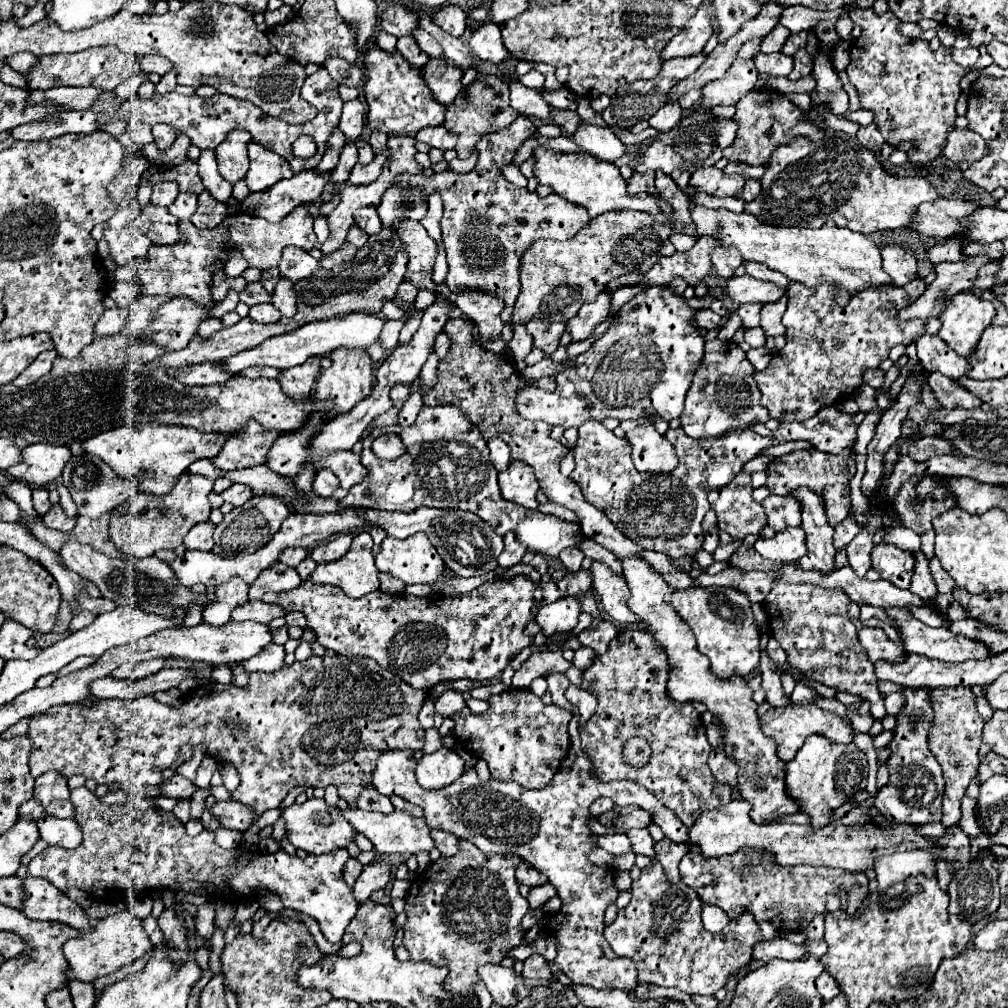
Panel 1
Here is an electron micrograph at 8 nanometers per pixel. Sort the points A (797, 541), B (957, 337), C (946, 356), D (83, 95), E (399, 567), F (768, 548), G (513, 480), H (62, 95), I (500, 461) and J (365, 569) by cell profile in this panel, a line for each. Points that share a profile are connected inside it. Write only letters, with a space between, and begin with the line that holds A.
A F
B
C
D H
E
G
I
J

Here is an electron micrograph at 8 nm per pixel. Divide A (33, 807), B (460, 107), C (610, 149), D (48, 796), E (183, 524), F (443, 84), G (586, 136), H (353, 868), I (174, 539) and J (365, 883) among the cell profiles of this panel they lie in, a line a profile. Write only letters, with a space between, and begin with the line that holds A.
A
B
C G
D
E I
F
H
J

